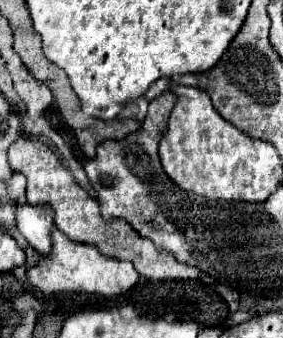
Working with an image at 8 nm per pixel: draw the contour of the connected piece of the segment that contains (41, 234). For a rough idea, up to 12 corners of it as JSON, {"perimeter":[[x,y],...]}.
{"perimeter":[[18,203],[18,231],[40,255],[50,255],[50,207]]}

